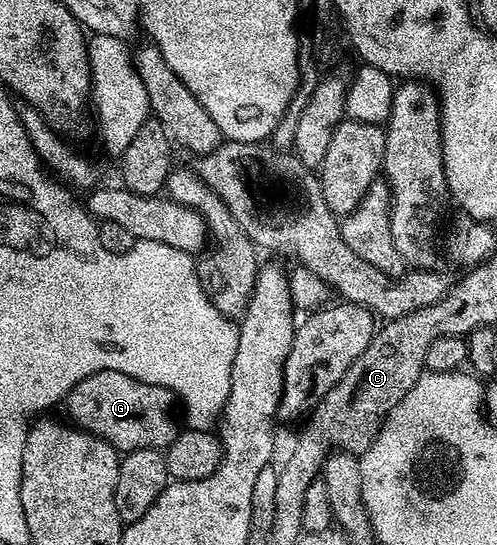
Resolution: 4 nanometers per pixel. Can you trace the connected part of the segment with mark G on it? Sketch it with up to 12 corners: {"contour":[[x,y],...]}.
{"contour":[[114,369],[86,377],[67,418],[121,453],[167,449],[170,389]]}

